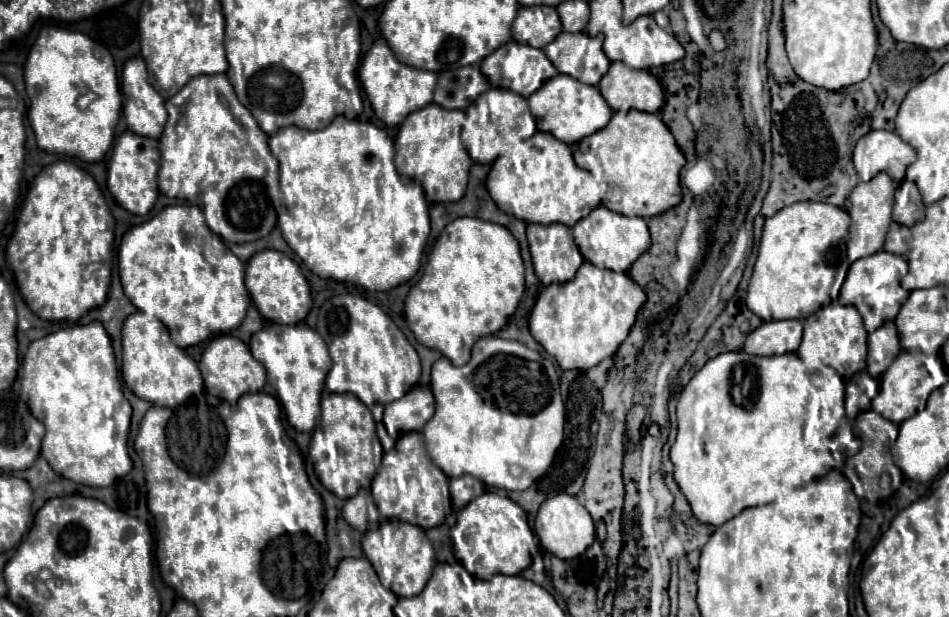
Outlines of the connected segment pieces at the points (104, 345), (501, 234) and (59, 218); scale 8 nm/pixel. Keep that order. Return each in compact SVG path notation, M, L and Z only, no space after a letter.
M98 320L62 328L28 346L20 398L46 426L42 456L56 474L86 486L110 486L132 470L126 446L132 408L118 379L110 336Z
M456 218L436 240L422 278L406 296L406 322L416 340L428 348L442 352L452 364L460 366L470 360L470 348L480 336L496 334L518 308L524 294L524 266L516 238L500 224L484 222L480 218Z
M54 162L34 178L18 214L16 232L6 248L6 260L14 270L18 290L34 314L42 320L76 322L88 310L106 302L111 281L114 229L115 220L99 186L88 172L80 170L73 162Z

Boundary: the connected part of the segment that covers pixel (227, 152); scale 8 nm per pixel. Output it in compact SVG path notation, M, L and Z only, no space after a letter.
M204 74L192 78L180 92L166 100L168 122L160 136L160 172L158 188L168 198L180 198L198 206L206 218L206 224L222 240L242 244L264 238L276 226L280 216L276 204L280 202L279 163L270 154L268 136L258 128L256 120L244 108L226 78L226 74Z

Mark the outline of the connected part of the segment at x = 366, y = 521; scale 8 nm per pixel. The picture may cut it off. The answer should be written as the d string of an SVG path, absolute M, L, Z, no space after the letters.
M360 489L356 496L346 500L342 508L342 516L352 528L360 532L374 529L379 524L378 509L370 492L366 489Z

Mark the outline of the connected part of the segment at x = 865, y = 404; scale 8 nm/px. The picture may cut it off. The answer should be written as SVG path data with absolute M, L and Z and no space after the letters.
M866 371L854 374L846 382L846 416L854 420L860 412L870 410L871 402L879 391L878 380Z

